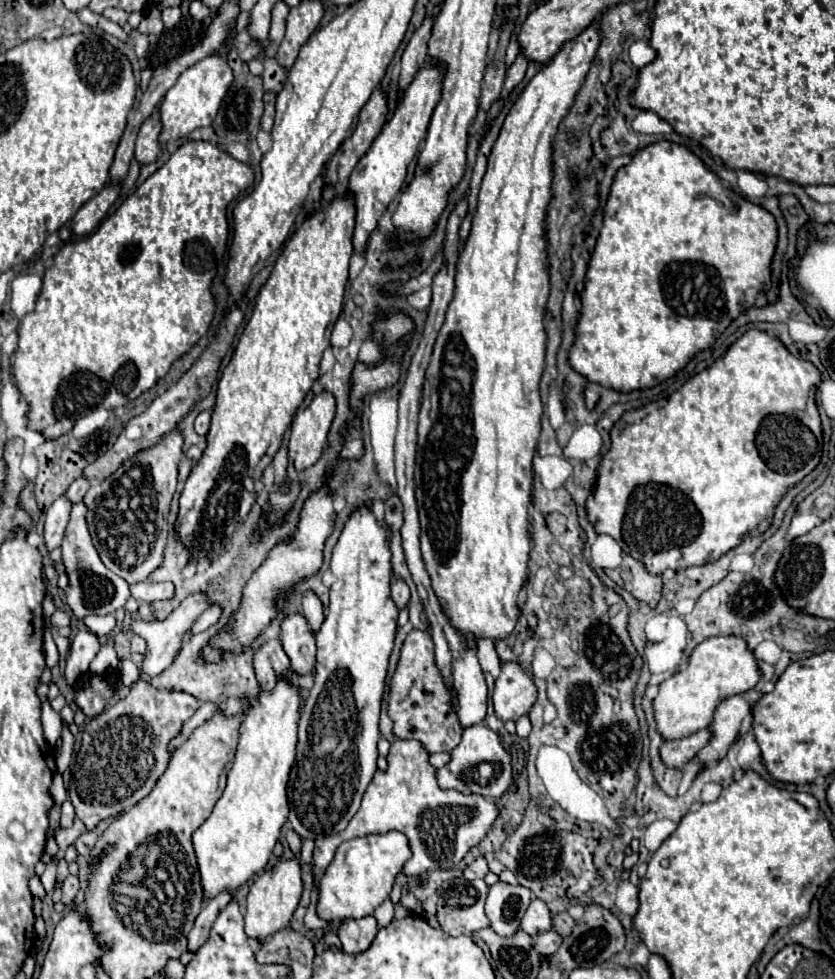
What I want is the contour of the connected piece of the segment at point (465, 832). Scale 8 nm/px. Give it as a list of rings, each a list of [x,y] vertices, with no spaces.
[[[394,741],[388,753],[388,769],[376,771],[372,783],[368,785],[358,813],[350,819],[348,827],[340,835],[330,835],[328,839],[316,839],[312,865],[324,871],[340,843],[366,837],[370,833],[388,833],[392,829],[404,833],[410,843],[410,859],[404,863],[404,875],[420,875],[434,869],[450,869],[460,863],[462,857],[478,845],[494,819],[498,817],[498,807],[494,801],[486,801],[482,795],[462,795],[458,791],[442,791],[436,783],[434,767],[428,763],[428,753],[418,741]]]

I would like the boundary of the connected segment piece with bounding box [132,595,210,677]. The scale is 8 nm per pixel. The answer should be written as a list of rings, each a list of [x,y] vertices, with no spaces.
[[[190,595],[176,611],[172,611],[168,615],[168,619],[160,621],[160,623],[146,623],[142,619],[138,619],[138,611],[132,613],[132,633],[140,635],[142,639],[146,639],[146,653],[144,653],[144,661],[142,661],[142,673],[154,677],[158,675],[160,671],[164,671],[176,657],[176,653],[180,651],[180,645],[182,645],[182,637],[184,633],[190,629],[190,625],[196,621],[196,617],[208,609],[210,603],[206,601],[204,595]]]

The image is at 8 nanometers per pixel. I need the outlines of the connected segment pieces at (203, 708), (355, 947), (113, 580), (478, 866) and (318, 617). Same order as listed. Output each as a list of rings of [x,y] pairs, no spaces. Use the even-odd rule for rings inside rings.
[[[204,703],[204,705],[200,705],[200,707],[196,709],[196,713],[182,725],[180,733],[168,743],[168,753],[172,755],[172,753],[190,737],[190,733],[192,733],[196,727],[200,727],[204,721],[208,721],[208,719],[214,715],[214,711],[216,711],[216,703]]]
[[[368,915],[362,919],[344,919],[338,929],[338,937],[346,953],[366,951],[374,941],[376,933],[378,933],[378,923],[374,915]]]
[[[76,503],[72,507],[70,523],[66,527],[66,535],[62,541],[62,561],[66,565],[66,575],[70,581],[66,587],[66,603],[78,619],[84,619],[88,615],[114,613],[116,609],[124,607],[126,599],[130,597],[128,583],[120,575],[106,569],[106,565],[100,561],[98,551],[94,549],[92,537],[88,533],[88,525],[86,525],[84,517],[86,517],[86,505]]]
[[[479,857],[465,869],[464,878],[466,881],[483,879],[489,872],[485,858]]]
[[[308,591],[304,593],[304,599],[302,599],[302,615],[306,617],[308,625],[312,627],[312,631],[318,631],[320,629],[320,623],[324,621],[324,607],[320,603],[320,599],[316,597],[314,591]]]

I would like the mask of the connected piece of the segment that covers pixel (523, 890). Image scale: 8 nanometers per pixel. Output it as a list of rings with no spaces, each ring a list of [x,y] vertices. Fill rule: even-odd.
[[[494,883],[486,897],[486,915],[490,927],[504,937],[514,935],[520,929],[520,919],[532,901],[532,891],[522,885]]]

